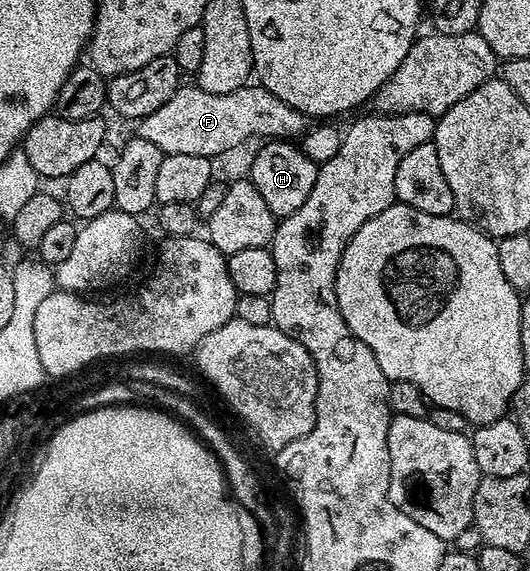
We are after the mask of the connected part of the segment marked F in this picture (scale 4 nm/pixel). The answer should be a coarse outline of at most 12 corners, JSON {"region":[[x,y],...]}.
{"region":[[182,86],[136,121],[166,156],[217,158],[311,120],[260,86]]}

